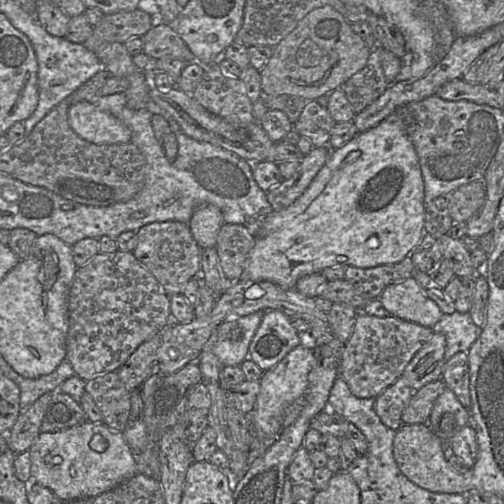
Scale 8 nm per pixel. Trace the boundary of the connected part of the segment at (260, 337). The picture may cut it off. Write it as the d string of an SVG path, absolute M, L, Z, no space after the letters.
M279 310L266 311L250 342L249 359L255 362L263 371L268 371L300 344L298 331L290 324L288 316Z

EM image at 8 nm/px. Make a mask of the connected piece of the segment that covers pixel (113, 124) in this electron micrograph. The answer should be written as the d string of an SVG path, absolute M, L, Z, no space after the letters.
M89 101L71 105L68 122L75 133L94 144L131 142L131 131L126 125Z

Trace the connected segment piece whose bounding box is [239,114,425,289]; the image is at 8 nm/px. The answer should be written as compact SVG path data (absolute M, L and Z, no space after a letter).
M391 114L377 126L357 134L342 147L332 150L327 161L314 177L307 189L287 208L272 211L255 236L255 245L249 253L245 268L239 281L269 281L284 289L295 289L296 282L303 276L321 273L325 268L373 268L380 265L395 265L405 257L410 256L421 241L425 223L424 180L420 162L413 143L411 142L403 123Z

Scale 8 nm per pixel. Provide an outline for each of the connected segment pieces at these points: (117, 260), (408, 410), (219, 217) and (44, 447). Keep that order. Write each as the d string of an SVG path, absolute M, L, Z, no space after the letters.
M116 250L97 253L81 267L77 267L69 293L69 329L66 339L66 359L75 375L87 381L117 370L136 348L157 334L170 314L169 295L130 251Z
M440 378L414 391L408 405L403 411L402 423L427 423L436 399L446 387L445 382Z
M212 204L195 208L189 221L191 234L201 249L215 247L218 233L224 224L222 212Z
M86 421L53 433L40 433L28 450L31 482L49 488L64 502L90 498L114 489L137 474L132 450L123 432Z

